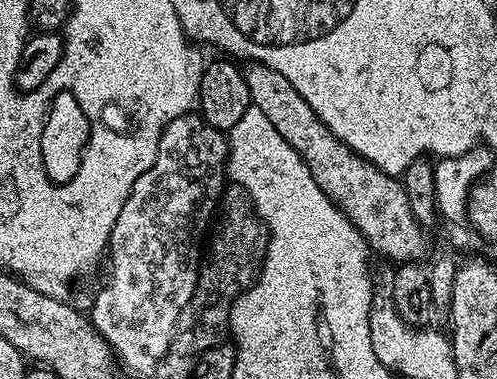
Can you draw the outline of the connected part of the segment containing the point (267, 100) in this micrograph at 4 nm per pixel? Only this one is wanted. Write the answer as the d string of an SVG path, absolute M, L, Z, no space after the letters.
M250 60L241 67L241 72L244 76L244 84L248 84L252 105L260 108L260 112L264 112L264 116L268 116L268 120L276 128L276 132L280 132L280 136L284 136L284 140L288 140L288 144L292 144L292 148L296 148L296 152L308 164L316 184L320 184L322 191L346 211L352 224L366 238L366 245L370 247L371 251L377 255L378 253L383 254L386 258L394 257L395 263L398 264L422 260L426 254L427 231L419 226L416 216L412 216L406 203L405 189L394 190L395 175L384 173L380 168L376 168L376 164L364 160L355 150L348 148L348 144L341 142L324 125L320 116L316 116L316 112L312 112L312 104L308 104L308 100L304 100L304 96L300 96L300 92L296 92L296 88L292 88L292 83L284 76L280 76L280 72L276 72L276 68L268 68L262 62Z

